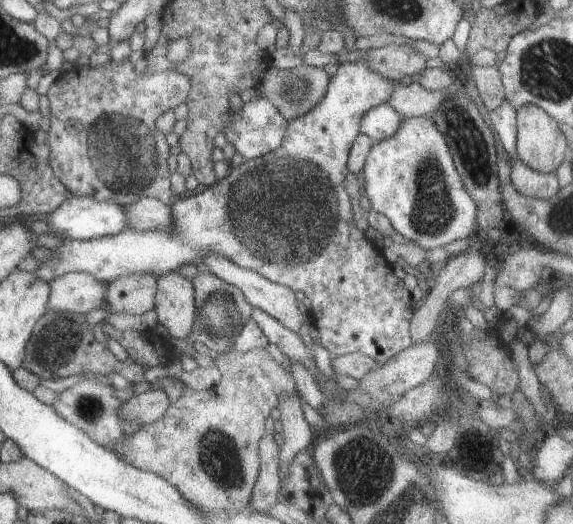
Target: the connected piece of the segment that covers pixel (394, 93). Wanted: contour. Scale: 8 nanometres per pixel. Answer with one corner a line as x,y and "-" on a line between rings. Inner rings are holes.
398,81
392,85
391,95
385,105
406,118
409,116
430,116
440,106
440,103
450,97
448,91
456,91
454,87
444,90
427,91
418,83
401,85

